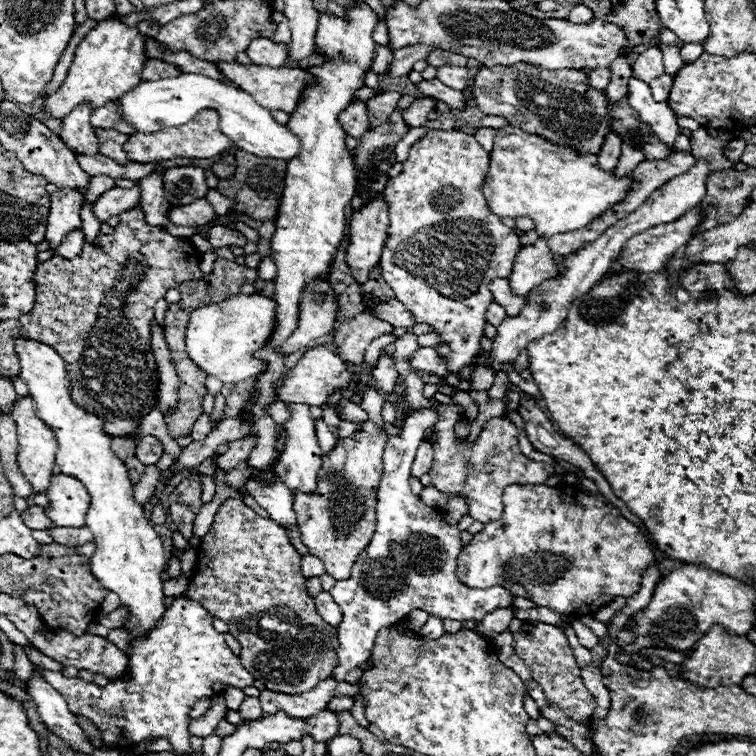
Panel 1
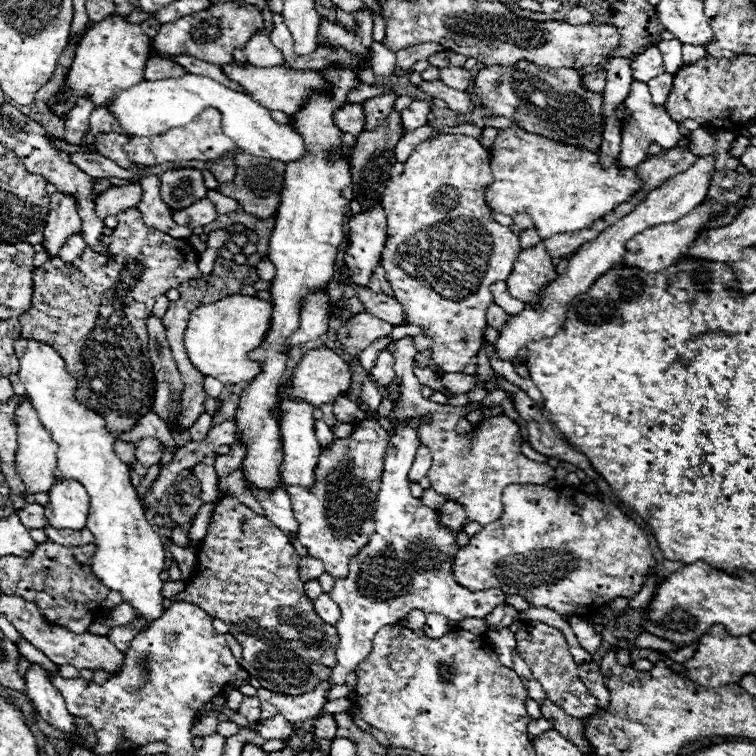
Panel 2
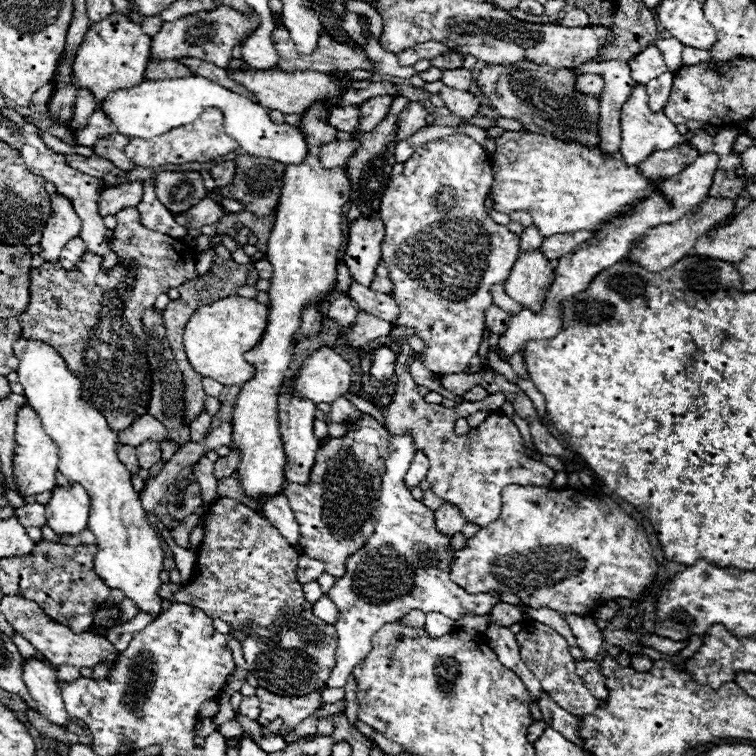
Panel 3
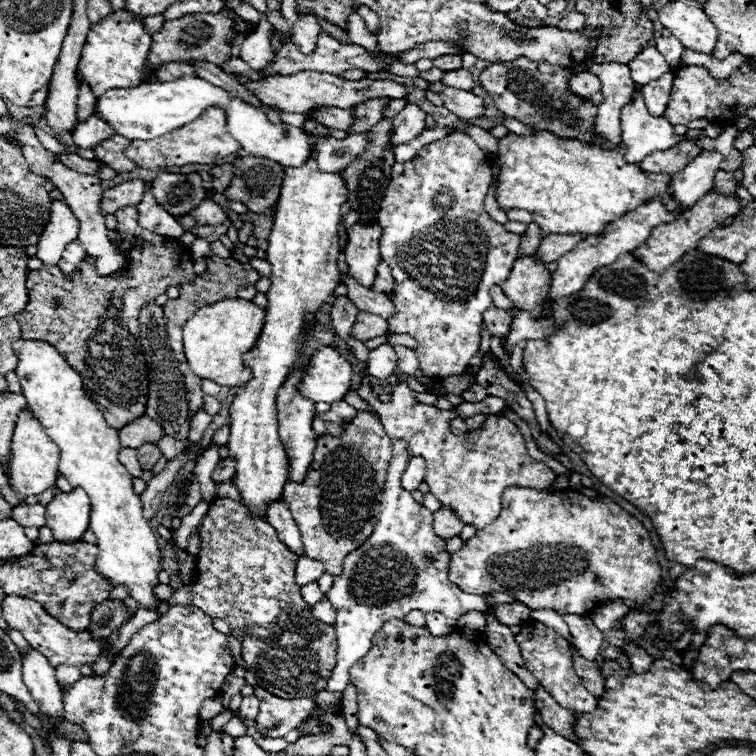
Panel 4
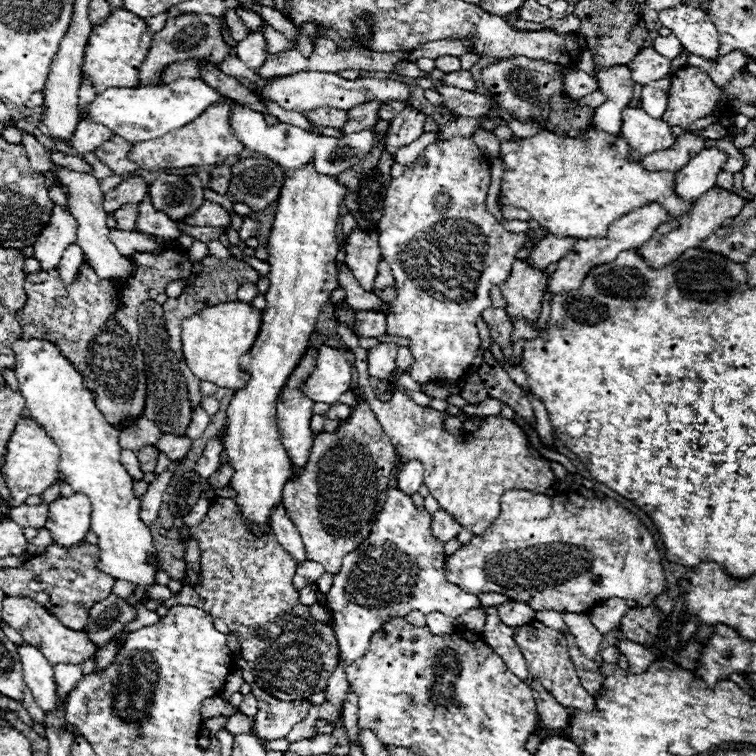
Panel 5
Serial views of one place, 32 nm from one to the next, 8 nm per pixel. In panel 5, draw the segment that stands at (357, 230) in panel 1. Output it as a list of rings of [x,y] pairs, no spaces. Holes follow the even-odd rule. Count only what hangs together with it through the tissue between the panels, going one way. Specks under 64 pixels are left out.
[[[352,230],[346,242],[346,266],[354,274],[354,278],[364,286],[364,290],[374,290],[376,270],[382,260],[378,248],[378,232],[360,232]]]

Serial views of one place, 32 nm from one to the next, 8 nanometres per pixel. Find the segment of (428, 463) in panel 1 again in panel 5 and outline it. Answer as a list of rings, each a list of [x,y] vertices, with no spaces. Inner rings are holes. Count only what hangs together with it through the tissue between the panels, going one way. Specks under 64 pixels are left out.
[[[408,462],[408,466],[404,466],[398,474],[398,486],[400,486],[400,490],[404,490],[404,494],[412,496],[414,492],[420,490],[422,478],[424,478],[422,464],[420,462]]]

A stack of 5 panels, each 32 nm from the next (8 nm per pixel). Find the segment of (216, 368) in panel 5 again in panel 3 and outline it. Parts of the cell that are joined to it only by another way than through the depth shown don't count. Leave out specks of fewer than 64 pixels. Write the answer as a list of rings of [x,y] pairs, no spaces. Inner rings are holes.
[[[230,296],[208,306],[200,306],[184,326],[184,348],[188,362],[200,372],[202,378],[212,378],[222,386],[236,386],[248,382],[254,376],[254,366],[244,360],[244,354],[252,350],[266,328],[268,306],[258,304],[254,298]]]

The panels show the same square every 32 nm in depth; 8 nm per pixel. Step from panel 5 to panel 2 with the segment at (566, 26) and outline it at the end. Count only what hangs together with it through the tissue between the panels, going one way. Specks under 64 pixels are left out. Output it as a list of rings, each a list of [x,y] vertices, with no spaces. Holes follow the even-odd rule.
[[[574,6],[574,8],[566,14],[566,18],[564,18],[564,22],[572,24],[572,26],[582,26],[582,24],[588,24],[590,20],[592,20],[590,12],[584,10],[582,6]]]

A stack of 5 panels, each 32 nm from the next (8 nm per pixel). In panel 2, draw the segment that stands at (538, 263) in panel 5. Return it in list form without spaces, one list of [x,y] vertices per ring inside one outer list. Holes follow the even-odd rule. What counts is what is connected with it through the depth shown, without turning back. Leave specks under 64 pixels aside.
[[[646,192],[644,194],[638,194],[636,198],[632,198],[630,202],[618,206],[612,214],[608,214],[606,218],[598,220],[592,228],[586,228],[586,230],[578,230],[578,232],[566,232],[566,234],[554,234],[552,238],[546,238],[544,244],[546,244],[546,250],[548,250],[548,256],[550,258],[562,258],[566,254],[572,254],[576,248],[580,248],[584,242],[588,240],[594,240],[606,226],[614,224],[616,220],[624,218],[626,214],[630,214],[642,200],[646,198]]]

